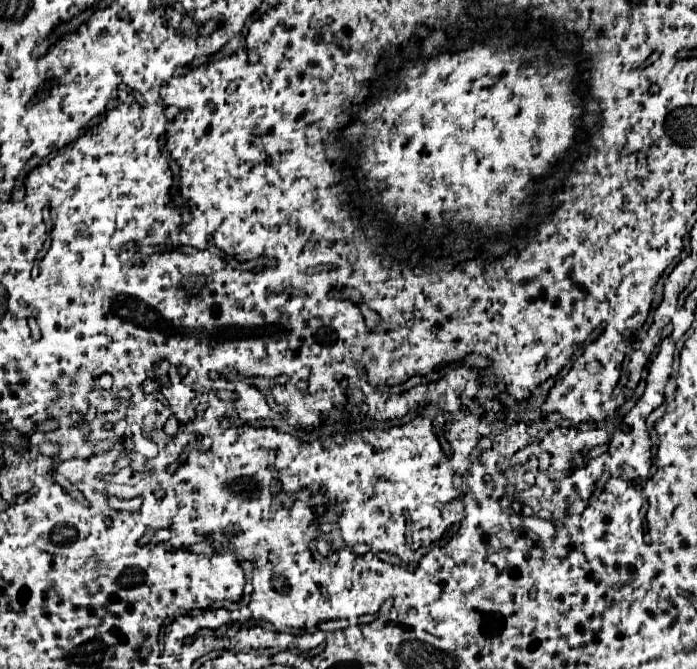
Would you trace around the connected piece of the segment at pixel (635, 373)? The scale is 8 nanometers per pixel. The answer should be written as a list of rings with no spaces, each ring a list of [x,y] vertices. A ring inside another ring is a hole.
[[[634,351],[630,356],[630,363],[628,364],[627,370],[629,380],[638,383],[641,380],[641,372],[647,365],[649,357],[643,351]]]

